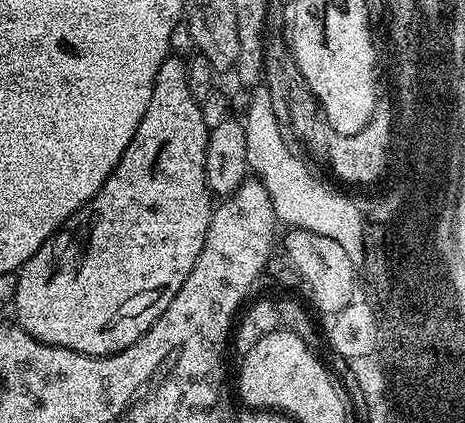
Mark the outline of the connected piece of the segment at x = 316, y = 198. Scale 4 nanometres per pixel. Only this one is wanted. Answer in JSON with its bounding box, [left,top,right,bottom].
[242,83,365,261]

